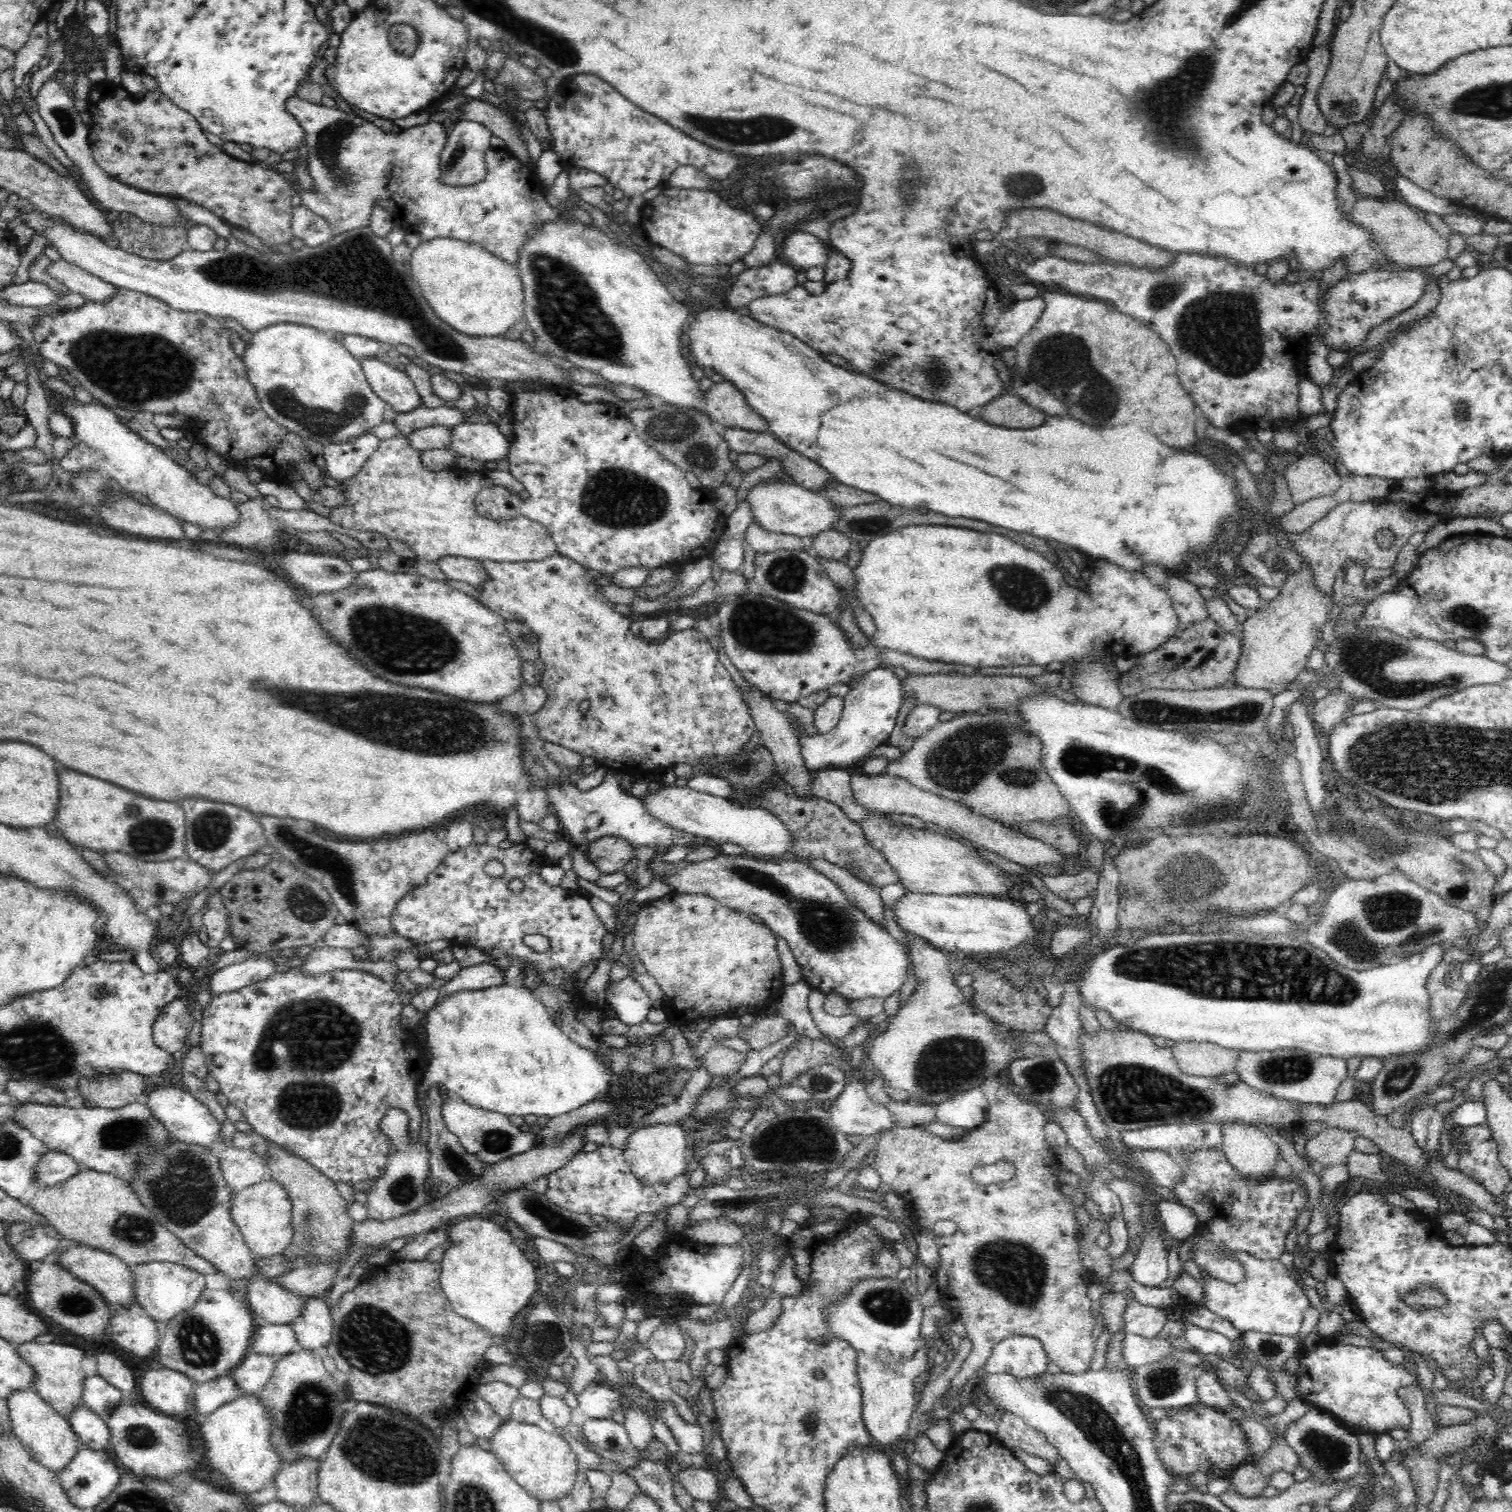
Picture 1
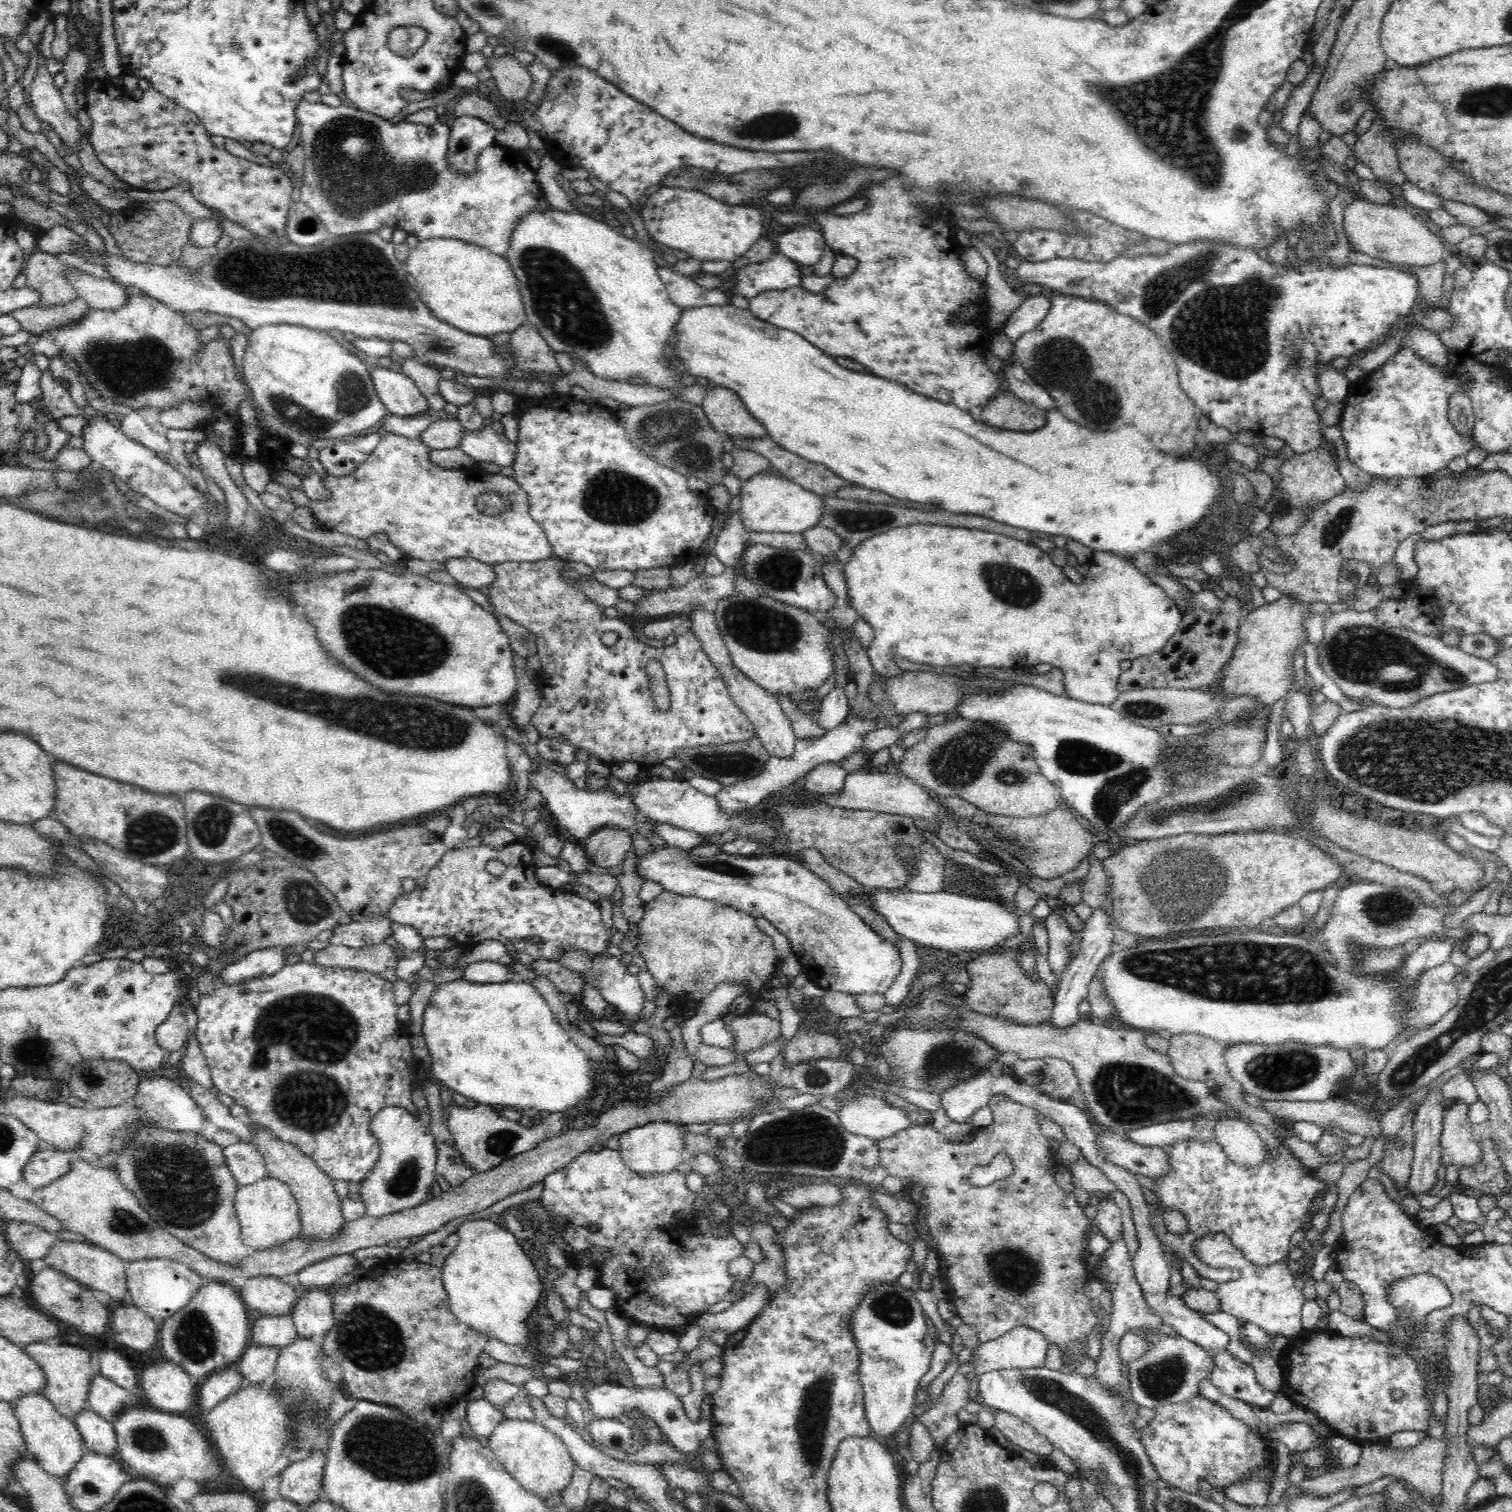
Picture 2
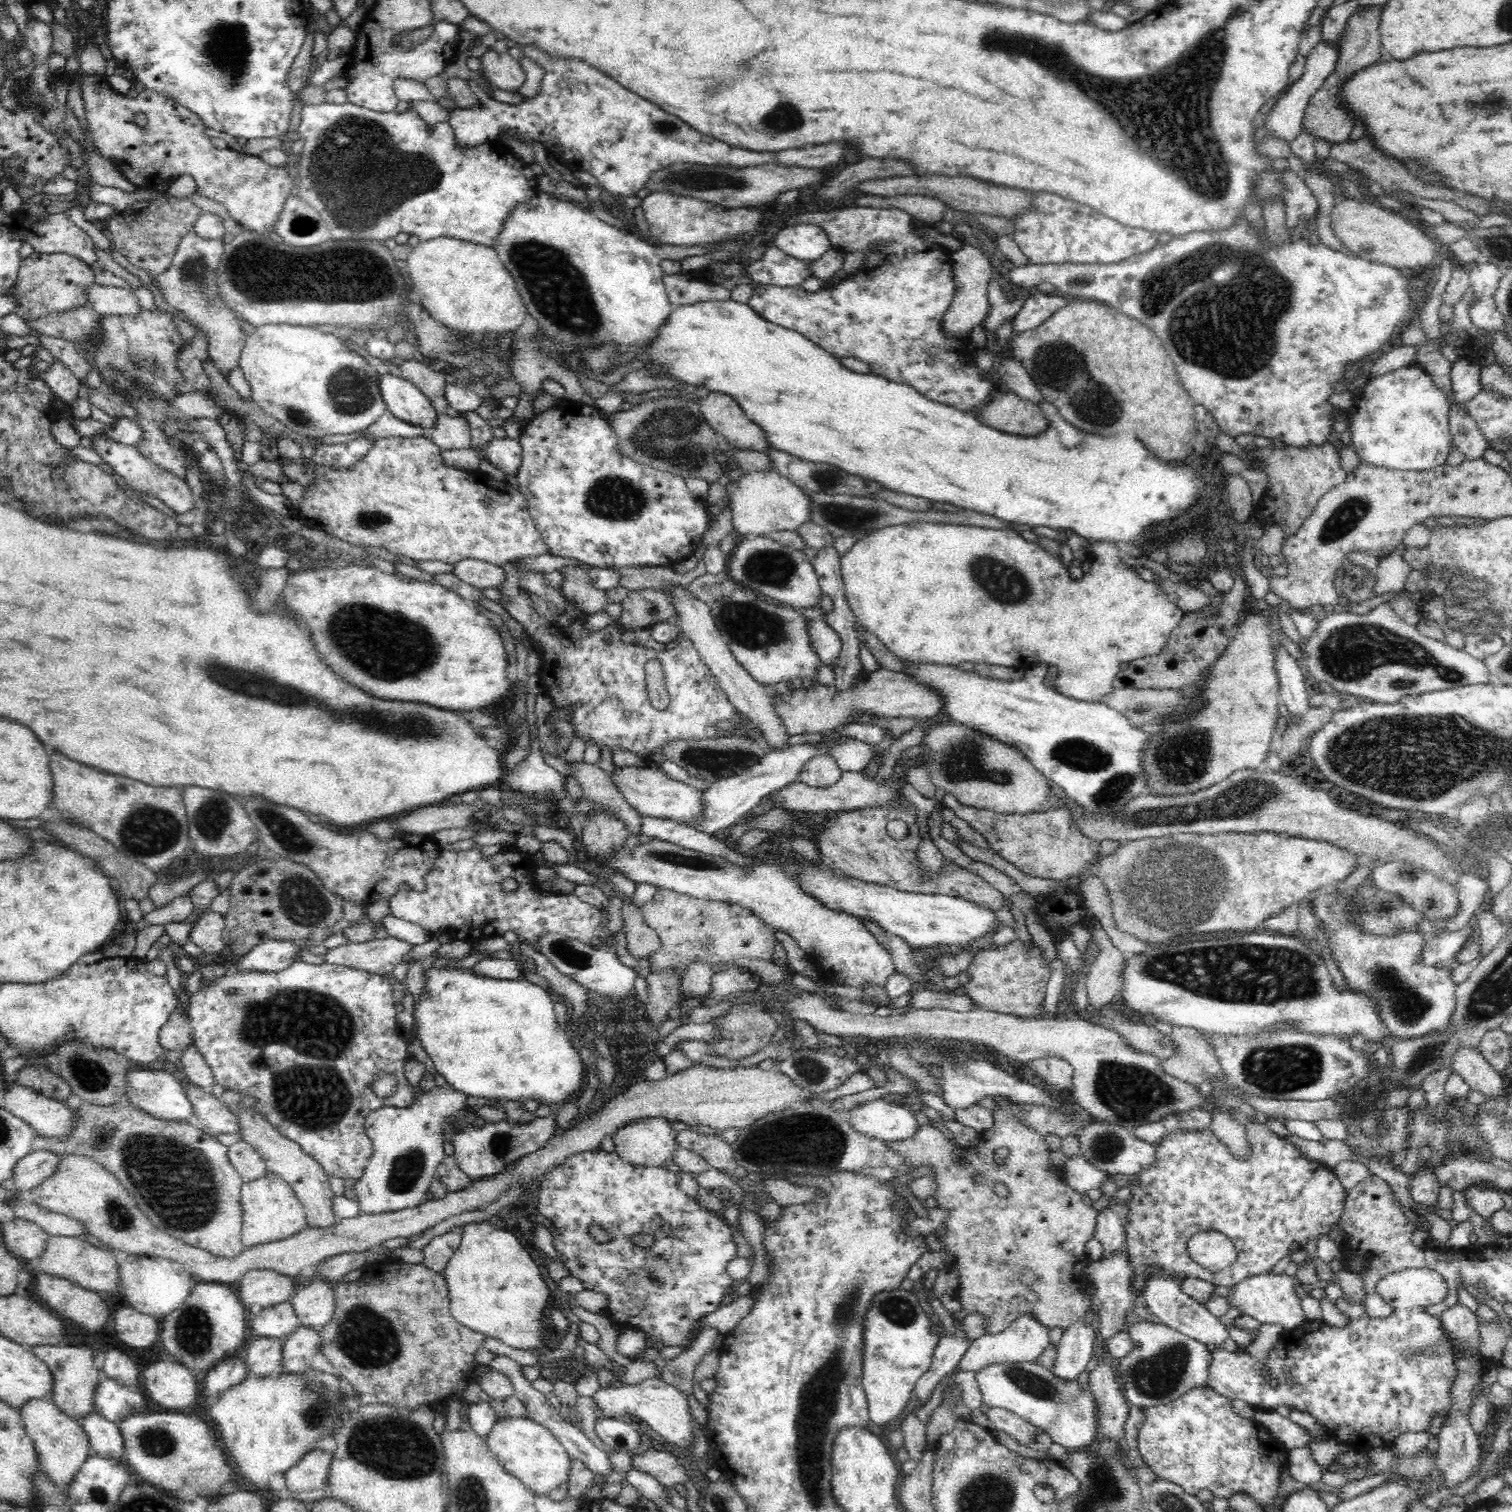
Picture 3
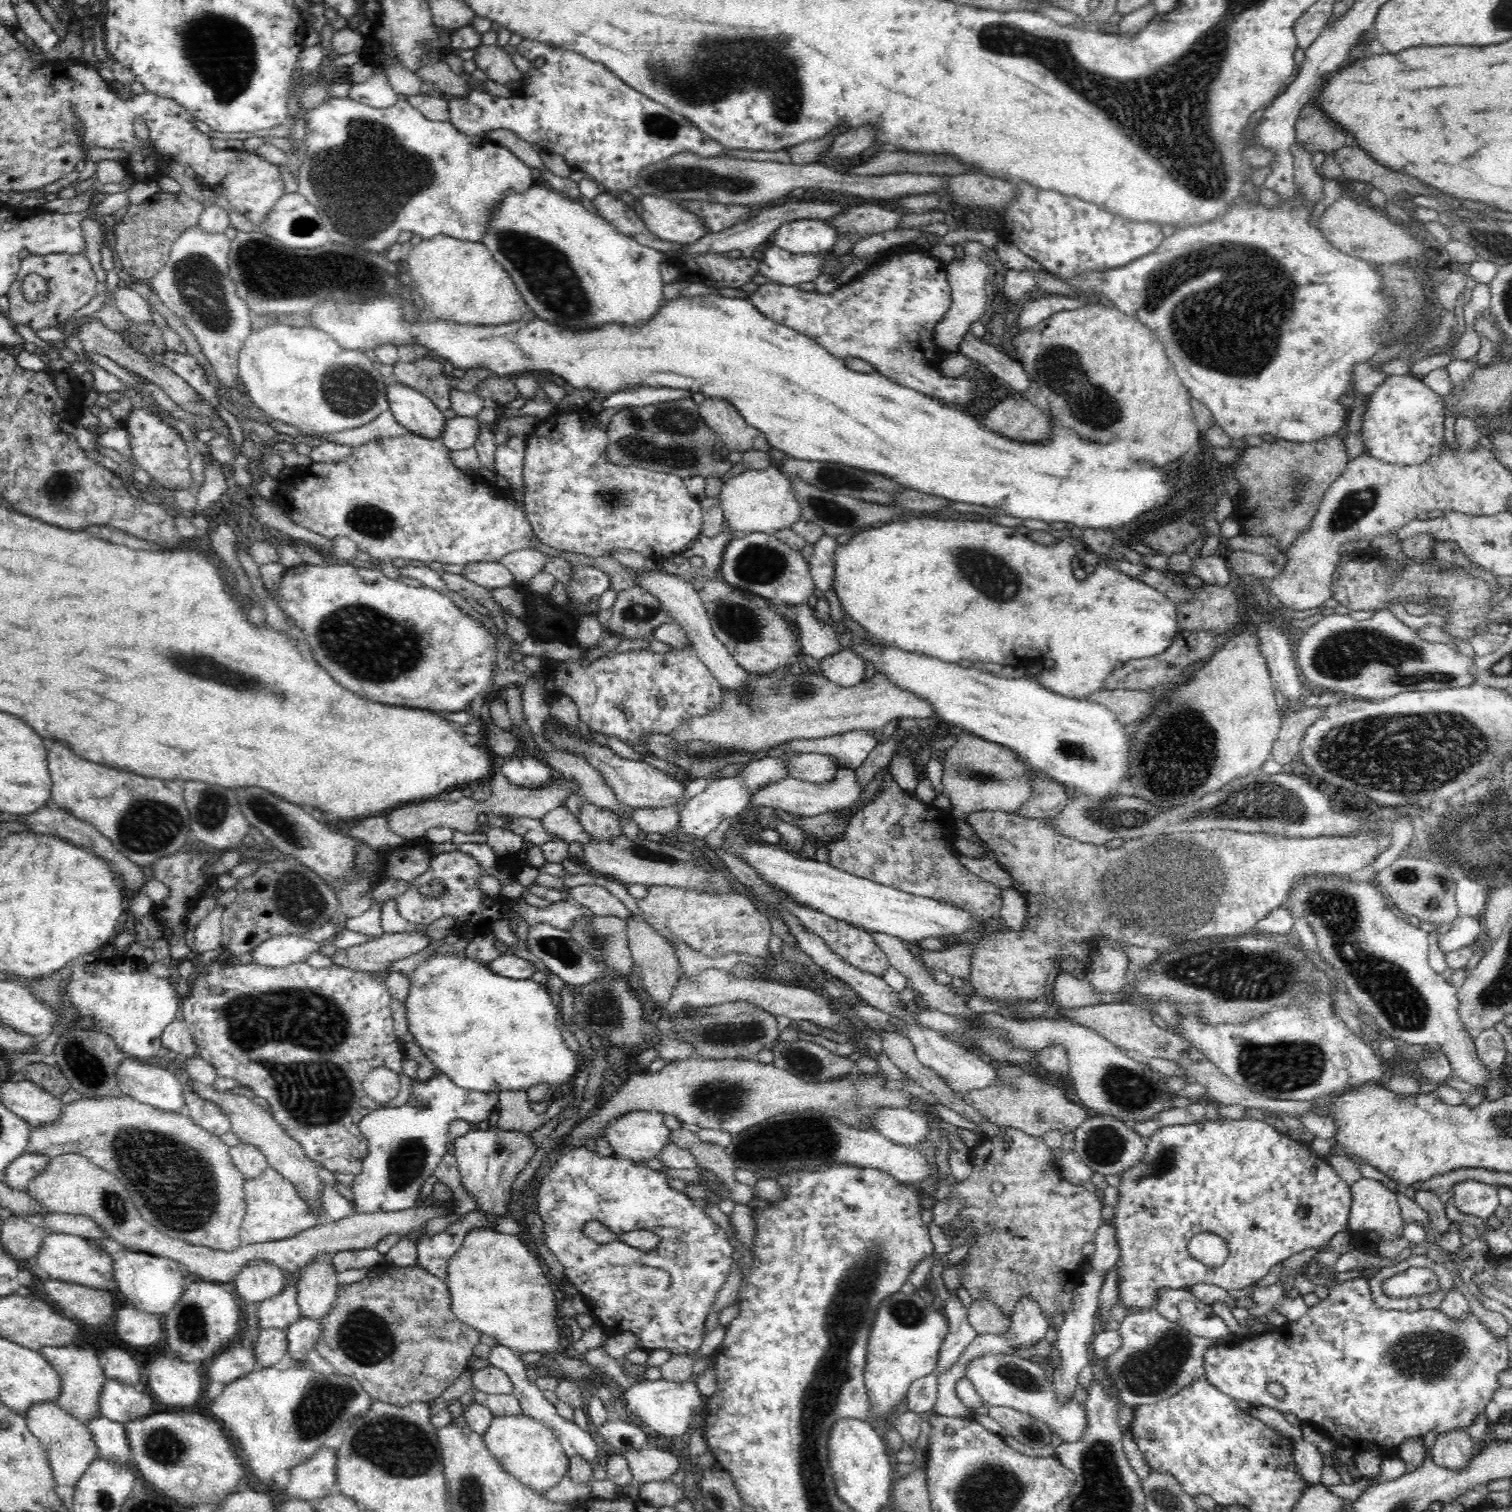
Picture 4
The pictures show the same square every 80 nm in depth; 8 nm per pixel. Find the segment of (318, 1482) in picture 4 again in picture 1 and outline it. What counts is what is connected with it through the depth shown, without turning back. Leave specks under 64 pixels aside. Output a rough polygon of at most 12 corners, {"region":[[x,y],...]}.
{"region":[[320,1459],[284,1464],[278,1500],[298,1510],[318,1501]]}

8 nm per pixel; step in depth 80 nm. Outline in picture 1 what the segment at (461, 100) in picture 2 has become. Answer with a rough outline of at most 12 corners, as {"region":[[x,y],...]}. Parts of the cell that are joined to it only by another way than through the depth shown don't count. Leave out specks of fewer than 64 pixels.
{"region":[[468,98],[463,120],[487,126],[522,164],[530,163],[528,145],[519,127],[500,108],[482,98]]}

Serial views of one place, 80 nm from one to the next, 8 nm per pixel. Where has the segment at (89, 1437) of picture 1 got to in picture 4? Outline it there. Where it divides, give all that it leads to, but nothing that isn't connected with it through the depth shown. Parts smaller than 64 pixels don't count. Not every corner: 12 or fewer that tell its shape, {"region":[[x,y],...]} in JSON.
{"region":[[106,1417],[86,1422],[98,1458],[122,1464],[131,1448],[124,1423]]}

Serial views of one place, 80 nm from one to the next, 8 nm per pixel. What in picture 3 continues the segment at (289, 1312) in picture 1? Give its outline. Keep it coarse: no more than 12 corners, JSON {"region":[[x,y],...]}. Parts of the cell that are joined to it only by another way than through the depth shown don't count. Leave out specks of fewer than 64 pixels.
{"region":[[265,1268],[240,1279],[253,1310],[291,1301],[293,1278]]}

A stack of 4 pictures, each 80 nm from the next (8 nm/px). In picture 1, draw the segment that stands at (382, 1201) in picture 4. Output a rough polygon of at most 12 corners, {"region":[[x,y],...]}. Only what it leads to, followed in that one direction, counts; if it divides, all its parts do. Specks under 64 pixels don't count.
{"region":[[388,1110],[384,1174],[367,1192],[367,1216],[390,1221],[426,1206],[429,1150],[409,1139],[409,1118]]}

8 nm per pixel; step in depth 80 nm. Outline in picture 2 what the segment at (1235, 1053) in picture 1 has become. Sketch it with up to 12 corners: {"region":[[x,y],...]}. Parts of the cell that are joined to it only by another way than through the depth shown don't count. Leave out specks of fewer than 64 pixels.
{"region":[[1196,1034],[1172,1035],[1176,1074],[1215,1080],[1218,1098],[1241,1118],[1274,1132],[1278,1121],[1243,1100],[1226,1065],[1227,1044]]}

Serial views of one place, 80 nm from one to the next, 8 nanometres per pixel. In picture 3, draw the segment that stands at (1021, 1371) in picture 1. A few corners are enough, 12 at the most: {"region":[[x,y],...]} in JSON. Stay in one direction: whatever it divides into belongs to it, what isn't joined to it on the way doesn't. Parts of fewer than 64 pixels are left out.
{"region":[[1024,1314],[971,1341],[958,1370],[1036,1363],[1048,1329]]}

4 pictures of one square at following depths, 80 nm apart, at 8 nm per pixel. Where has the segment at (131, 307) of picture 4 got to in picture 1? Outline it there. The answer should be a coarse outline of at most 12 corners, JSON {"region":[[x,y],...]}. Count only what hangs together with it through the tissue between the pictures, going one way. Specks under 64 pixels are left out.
{"region":[[59,259],[46,273],[88,302],[108,302],[118,288]]}

